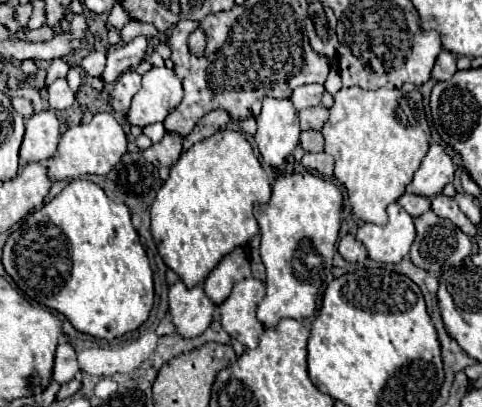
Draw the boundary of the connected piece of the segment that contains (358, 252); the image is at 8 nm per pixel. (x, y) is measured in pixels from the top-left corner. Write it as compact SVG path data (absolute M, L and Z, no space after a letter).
M347 234L339 240L337 250L349 262L363 262L367 258L367 248L359 240L355 240L351 234Z

